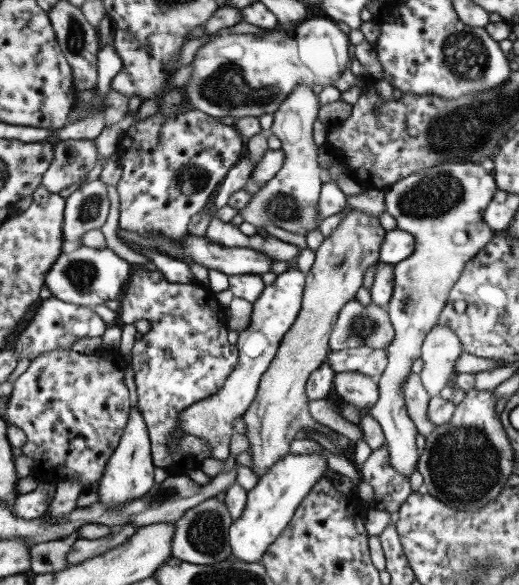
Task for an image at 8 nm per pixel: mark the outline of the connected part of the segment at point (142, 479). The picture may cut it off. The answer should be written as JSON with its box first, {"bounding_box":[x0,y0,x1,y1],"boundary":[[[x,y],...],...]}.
{"bounding_box":[94,407,156,508],"boundary":[[[138,407],[130,409],[129,418],[121,435],[120,442],[109,458],[103,477],[94,492],[99,496],[99,502],[107,508],[121,508],[123,504],[131,500],[139,500],[145,496],[154,486],[154,470],[156,466],[152,462],[150,436],[148,435],[145,419],[141,416]]]}

